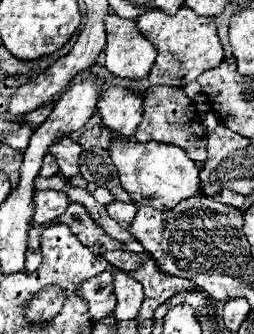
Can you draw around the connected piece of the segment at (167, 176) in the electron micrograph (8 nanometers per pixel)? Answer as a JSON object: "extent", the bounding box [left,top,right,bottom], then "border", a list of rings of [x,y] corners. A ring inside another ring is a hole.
{"extent":[109,136,203,210],"border":[[[113,136],[113,146],[109,150],[111,160],[119,172],[123,188],[129,192],[131,200],[139,206],[153,206],[157,210],[173,210],[181,200],[191,196],[203,196],[199,182],[199,168],[179,146],[167,144],[139,144],[129,138]]]}

